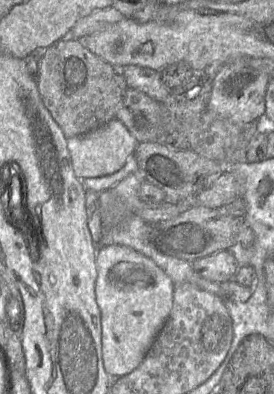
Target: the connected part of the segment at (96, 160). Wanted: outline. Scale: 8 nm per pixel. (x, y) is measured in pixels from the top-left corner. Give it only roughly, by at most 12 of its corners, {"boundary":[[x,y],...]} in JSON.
{"boundary":[[116,118],[67,139],[79,179],[117,172],[138,141]]}

